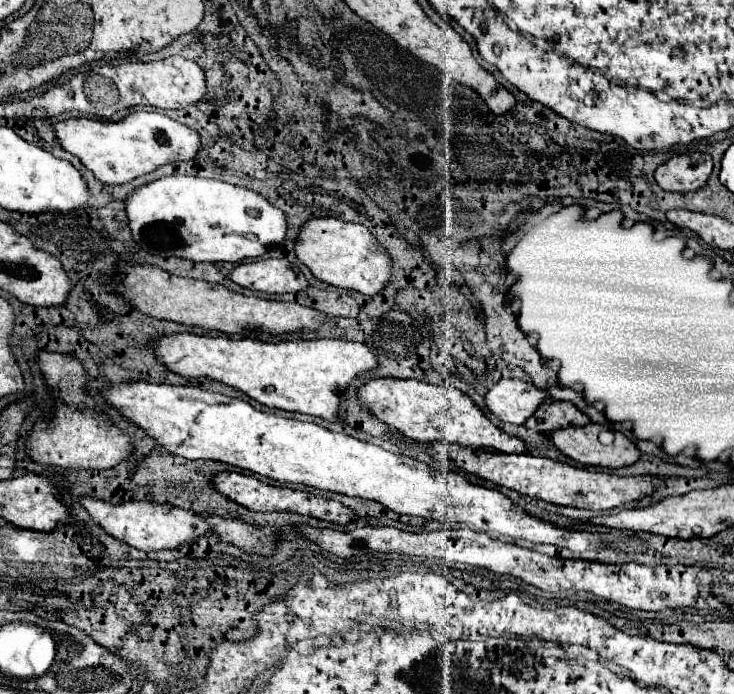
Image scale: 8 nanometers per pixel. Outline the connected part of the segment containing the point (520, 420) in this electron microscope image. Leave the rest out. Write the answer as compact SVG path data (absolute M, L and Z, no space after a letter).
M501 379L485 395L489 409L501 421L517 425L523 425L527 417L531 417L531 413L535 413L535 409L539 409L539 405L547 399L547 389L539 389L521 379Z

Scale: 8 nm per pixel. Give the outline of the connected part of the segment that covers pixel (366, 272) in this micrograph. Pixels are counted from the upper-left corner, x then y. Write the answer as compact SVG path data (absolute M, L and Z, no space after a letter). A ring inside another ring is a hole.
M335 217L307 221L295 243L295 253L323 283L359 291L369 297L379 295L389 285L393 275L393 259L387 249L375 239L375 235L371 235L365 225L347 223Z

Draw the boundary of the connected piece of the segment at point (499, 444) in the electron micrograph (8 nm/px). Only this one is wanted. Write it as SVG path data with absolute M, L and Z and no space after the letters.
M375 379L359 389L359 399L381 421L425 445L445 441L471 449L491 447L501 453L527 453L527 443L521 437L493 425L471 397L455 387L429 385L415 379Z

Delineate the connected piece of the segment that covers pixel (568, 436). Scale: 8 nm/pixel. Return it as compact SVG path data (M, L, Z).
M589 423L585 427L557 429L557 433L553 431L549 433L549 437L561 453L565 453L567 457L583 465L617 469L617 467L633 465L641 459L641 451L623 433L615 433L613 445L599 443L601 431L603 431L603 425Z

